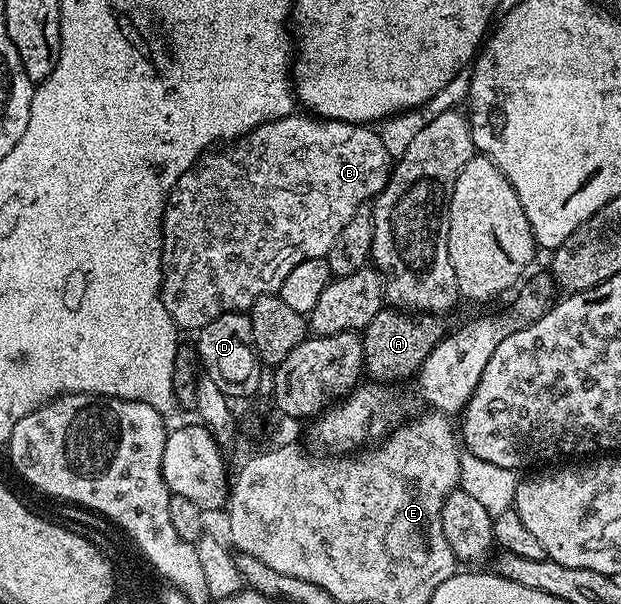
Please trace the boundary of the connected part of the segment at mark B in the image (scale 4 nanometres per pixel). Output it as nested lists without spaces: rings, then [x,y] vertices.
[[[293,112],[287,114],[285,118],[279,118],[273,122],[262,124],[258,128],[254,128],[250,133],[244,135],[243,138],[237,138],[231,144],[221,145],[219,148],[213,148],[197,158],[195,164],[189,168],[184,175],[174,184],[174,188],[168,194],[168,203],[164,205],[164,251],[162,252],[162,268],[164,269],[164,279],[160,285],[160,295],[166,304],[166,312],[170,312],[170,316],[174,320],[174,324],[181,331],[192,330],[191,332],[198,332],[206,324],[210,324],[210,320],[218,320],[218,316],[222,316],[231,310],[238,310],[241,312],[251,311],[253,304],[259,298],[267,294],[279,295],[280,289],[284,286],[286,276],[290,276],[290,272],[294,272],[294,268],[298,268],[298,264],[302,264],[308,258],[323,259],[330,252],[330,244],[334,244],[334,240],[338,240],[338,232],[342,232],[342,228],[346,228],[346,224],[350,224],[350,220],[358,212],[358,208],[362,208],[365,204],[371,203],[377,194],[381,194],[388,183],[388,176],[392,172],[394,165],[393,155],[388,155],[388,146],[375,134],[373,127],[368,124],[361,124],[358,122],[338,122],[335,120],[325,120],[315,116],[305,116],[300,112]]]

